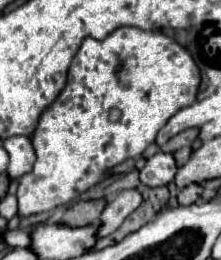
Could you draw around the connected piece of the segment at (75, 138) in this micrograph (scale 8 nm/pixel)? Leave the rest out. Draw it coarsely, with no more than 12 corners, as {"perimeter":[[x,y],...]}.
{"perimeter":[[160,31],[88,37],[32,135],[18,217],[138,159],[196,101]]}

